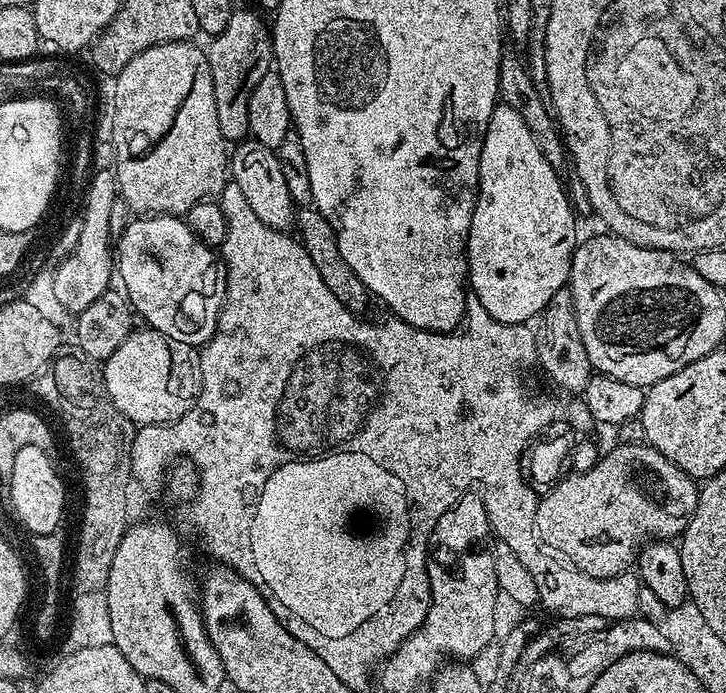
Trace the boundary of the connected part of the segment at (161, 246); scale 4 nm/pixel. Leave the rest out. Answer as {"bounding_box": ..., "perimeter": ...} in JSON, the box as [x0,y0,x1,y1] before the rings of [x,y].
{"bounding_box":[118,214,228,346],"perimeter":[[[144,214],[139,218],[134,218],[126,226],[126,230],[118,237],[118,280],[121,280],[122,291],[128,298],[128,303],[132,305],[135,315],[140,316],[147,327],[158,330],[166,334],[171,340],[186,342],[193,346],[203,346],[207,344],[208,339],[216,332],[216,323],[220,317],[220,309],[224,306],[224,291],[228,285],[228,275],[224,269],[221,257],[213,249],[204,244],[198,237],[192,233],[187,219],[178,216],[161,216],[159,214]]]}

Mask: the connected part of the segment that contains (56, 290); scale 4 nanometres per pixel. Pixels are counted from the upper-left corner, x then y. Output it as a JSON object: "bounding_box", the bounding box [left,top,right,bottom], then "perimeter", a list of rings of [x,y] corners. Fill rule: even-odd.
{"bounding_box":[52,167,118,314],"perimeter":[[[111,167],[104,168],[91,173],[87,181],[88,197],[84,200],[82,209],[82,232],[78,237],[78,244],[71,246],[70,251],[56,264],[56,273],[52,276],[52,296],[71,314],[79,314],[90,306],[102,294],[109,291],[111,280],[114,280],[114,237],[110,234],[110,206],[118,199],[118,189],[116,186],[116,174]]]}

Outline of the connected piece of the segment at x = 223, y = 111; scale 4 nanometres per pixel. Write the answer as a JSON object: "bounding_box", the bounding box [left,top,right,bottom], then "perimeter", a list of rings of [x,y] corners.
{"bounding_box":[206,11,273,142],"perimeter":[[[233,11],[230,22],[222,34],[211,37],[206,51],[210,62],[210,74],[214,82],[214,107],[218,110],[218,126],[225,141],[239,142],[249,135],[250,94],[254,86],[273,67],[272,34],[269,25],[264,25],[261,13]]]}

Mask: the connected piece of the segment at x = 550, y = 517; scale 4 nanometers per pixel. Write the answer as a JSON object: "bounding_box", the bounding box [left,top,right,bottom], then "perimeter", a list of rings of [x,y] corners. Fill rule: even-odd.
{"bounding_box":[536,444,700,578],"perimeter":[[[651,444],[617,445],[605,451],[590,470],[557,480],[551,485],[552,493],[541,495],[536,505],[536,534],[541,544],[553,553],[561,552],[556,554],[571,567],[594,578],[610,578],[629,571],[650,538],[668,542],[679,537],[700,497],[697,481]]]}

